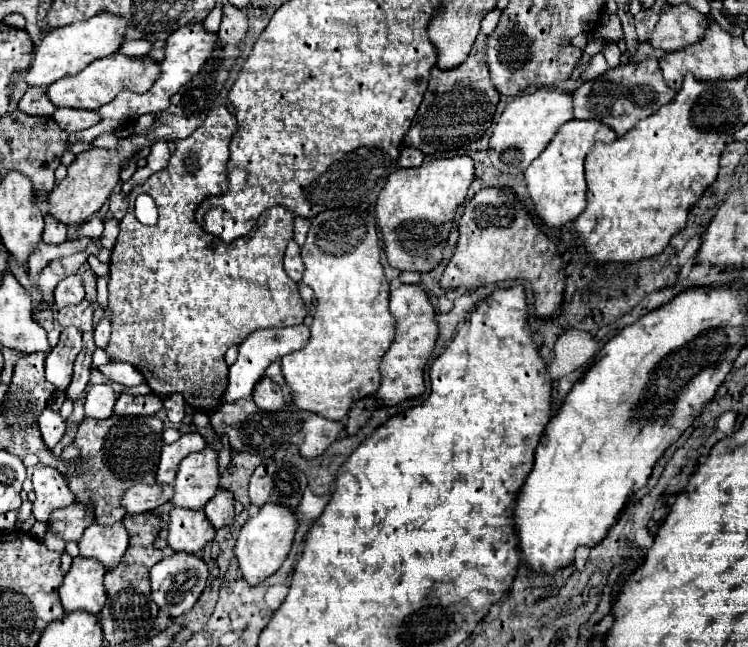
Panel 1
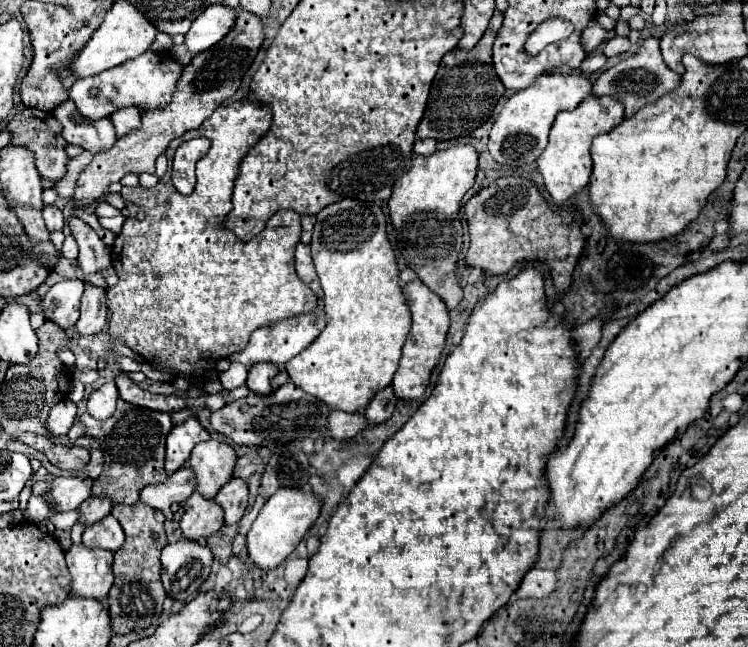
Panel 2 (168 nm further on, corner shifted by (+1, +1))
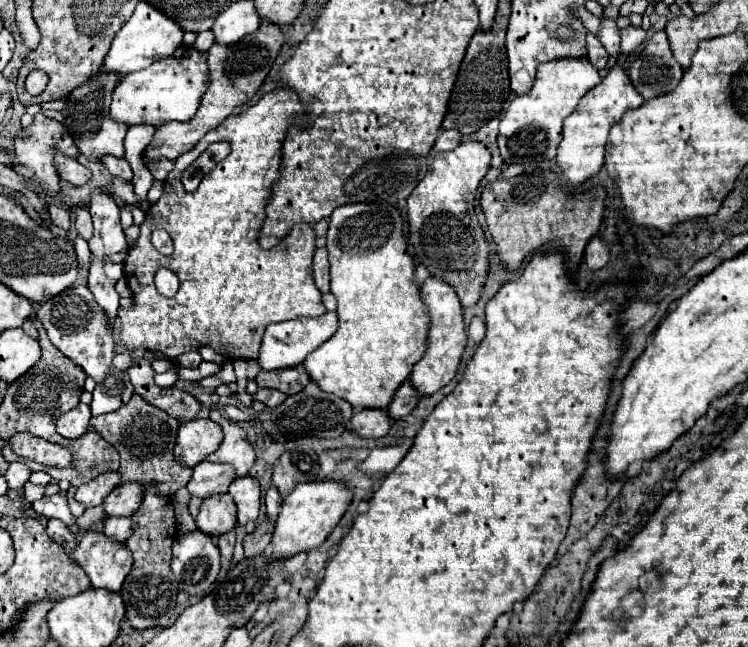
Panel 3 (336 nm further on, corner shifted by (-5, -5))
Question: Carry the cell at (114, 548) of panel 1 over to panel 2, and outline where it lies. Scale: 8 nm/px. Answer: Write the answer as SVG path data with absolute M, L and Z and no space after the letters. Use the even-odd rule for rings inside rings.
M109 514L105 520L99 520L83 532L83 544L87 548L105 548L117 552L123 544L123 530L121 524Z

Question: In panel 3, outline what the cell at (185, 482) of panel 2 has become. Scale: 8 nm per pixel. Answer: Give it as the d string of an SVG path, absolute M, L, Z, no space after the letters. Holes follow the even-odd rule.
M203 460L193 468L193 478L187 484L191 496L205 500L213 494L227 492L229 484L235 480L235 470L227 464L211 464Z

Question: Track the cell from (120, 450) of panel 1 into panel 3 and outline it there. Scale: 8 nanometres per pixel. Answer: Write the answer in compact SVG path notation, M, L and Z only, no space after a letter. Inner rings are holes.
M133 394L131 400L117 412L93 416L91 426L119 452L121 484L129 482L127 480L127 476L129 476L131 482L139 482L143 488L149 488L151 484L155 484L159 496L171 498L179 488L183 488L189 482L187 468L181 466L179 462L175 462L175 458L173 458L173 446L175 446L175 438L177 438L179 420L175 420L173 416L165 414L163 410L147 404L141 396Z

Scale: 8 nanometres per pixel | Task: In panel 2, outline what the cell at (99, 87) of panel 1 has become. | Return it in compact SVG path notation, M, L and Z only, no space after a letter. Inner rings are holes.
M149 50L135 60L129 60L117 68L105 70L103 74L79 78L71 86L69 98L75 102L77 110L89 120L109 118L113 112L129 106L137 106L141 112L159 110L171 102L171 96L175 92L181 72L183 72L183 66L169 52L161 52L159 56L157 52Z

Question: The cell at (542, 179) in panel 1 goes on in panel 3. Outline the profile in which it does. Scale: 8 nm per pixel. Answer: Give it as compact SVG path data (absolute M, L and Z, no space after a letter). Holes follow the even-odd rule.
M621 66L611 68L603 82L597 84L597 88L593 88L591 92L587 92L587 96L583 96L575 112L563 122L563 140L557 148L557 166L561 168L561 174L565 176L571 188L581 186L603 168L605 142L611 126L615 126L615 122L619 122L627 110L635 110L641 104L643 98L631 86L629 76Z

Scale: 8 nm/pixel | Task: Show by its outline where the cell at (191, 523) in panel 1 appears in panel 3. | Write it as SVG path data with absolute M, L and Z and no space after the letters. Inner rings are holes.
M217 494L203 500L199 514L195 518L197 530L207 536L221 536L235 528L237 508L229 494Z

